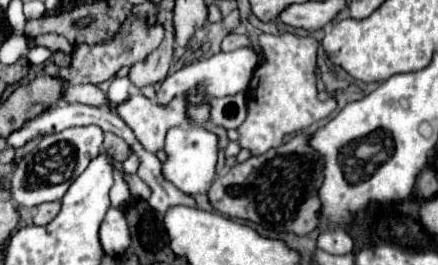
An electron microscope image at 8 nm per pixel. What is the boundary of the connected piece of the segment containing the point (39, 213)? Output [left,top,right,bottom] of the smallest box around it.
[34,202,60,226]

